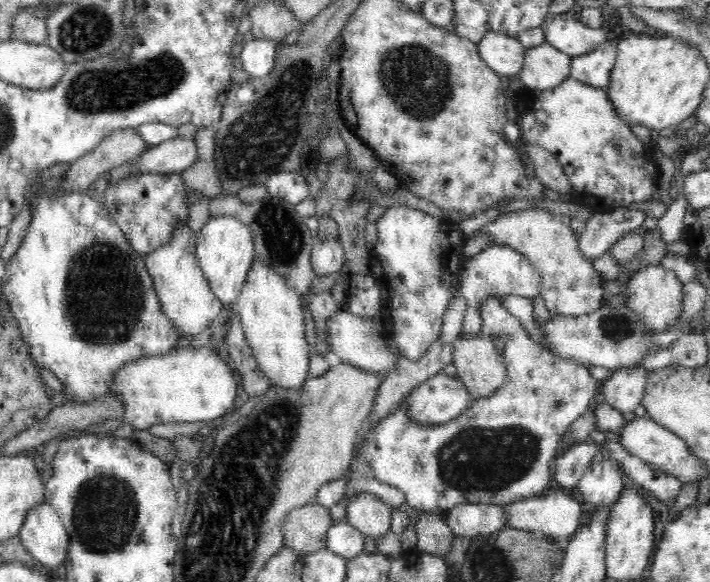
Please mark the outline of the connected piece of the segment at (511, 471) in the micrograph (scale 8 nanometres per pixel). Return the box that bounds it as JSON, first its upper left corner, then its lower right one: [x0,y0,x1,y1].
[355,297,602,513]

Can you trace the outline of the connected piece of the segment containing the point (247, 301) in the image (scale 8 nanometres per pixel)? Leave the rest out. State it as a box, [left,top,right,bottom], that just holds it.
[233,256,310,390]

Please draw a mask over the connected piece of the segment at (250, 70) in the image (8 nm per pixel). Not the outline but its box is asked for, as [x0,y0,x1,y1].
[242,39,282,78]

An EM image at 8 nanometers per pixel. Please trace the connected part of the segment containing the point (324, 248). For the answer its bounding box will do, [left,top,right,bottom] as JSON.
[311,239,345,276]

